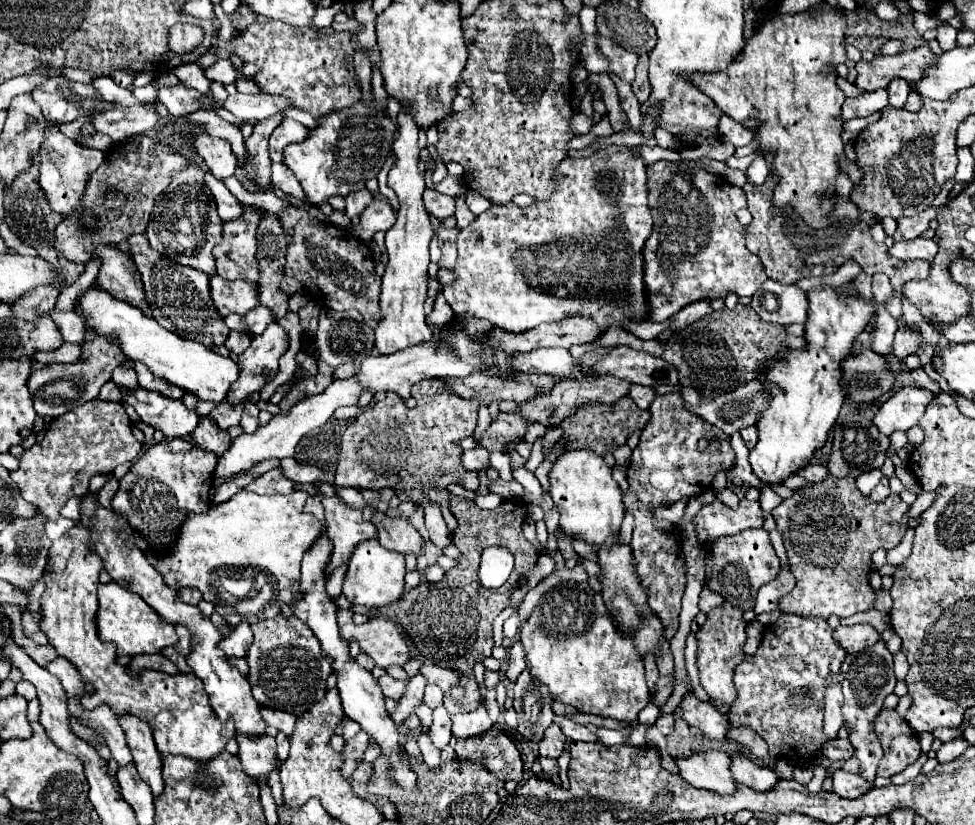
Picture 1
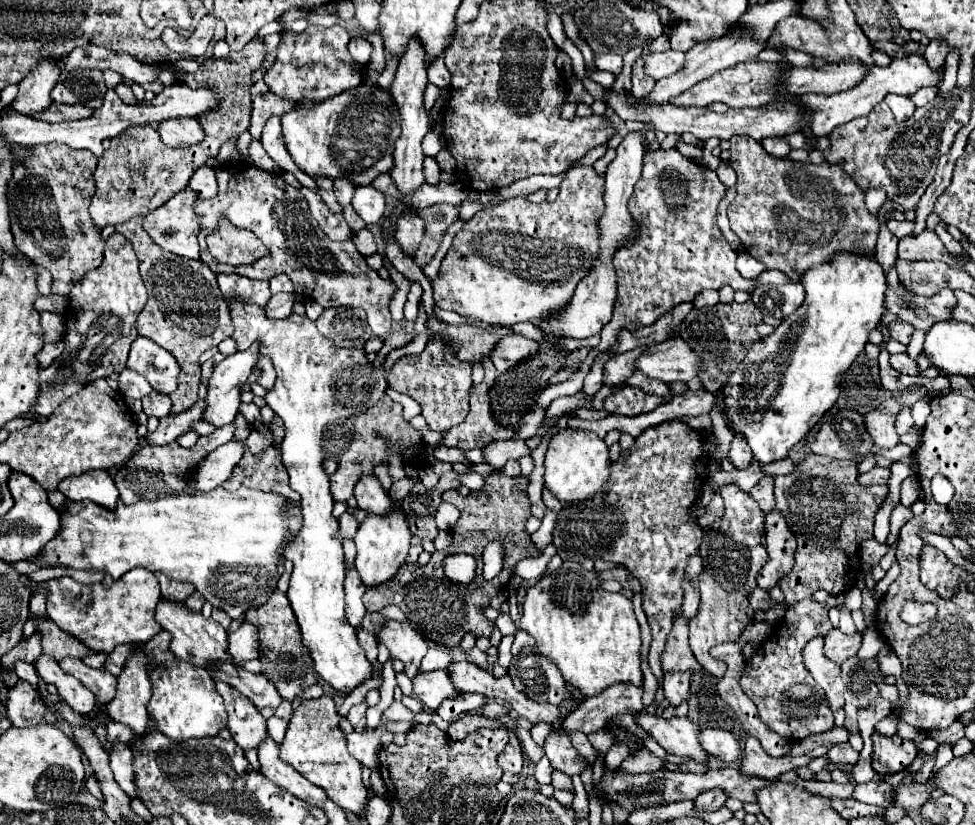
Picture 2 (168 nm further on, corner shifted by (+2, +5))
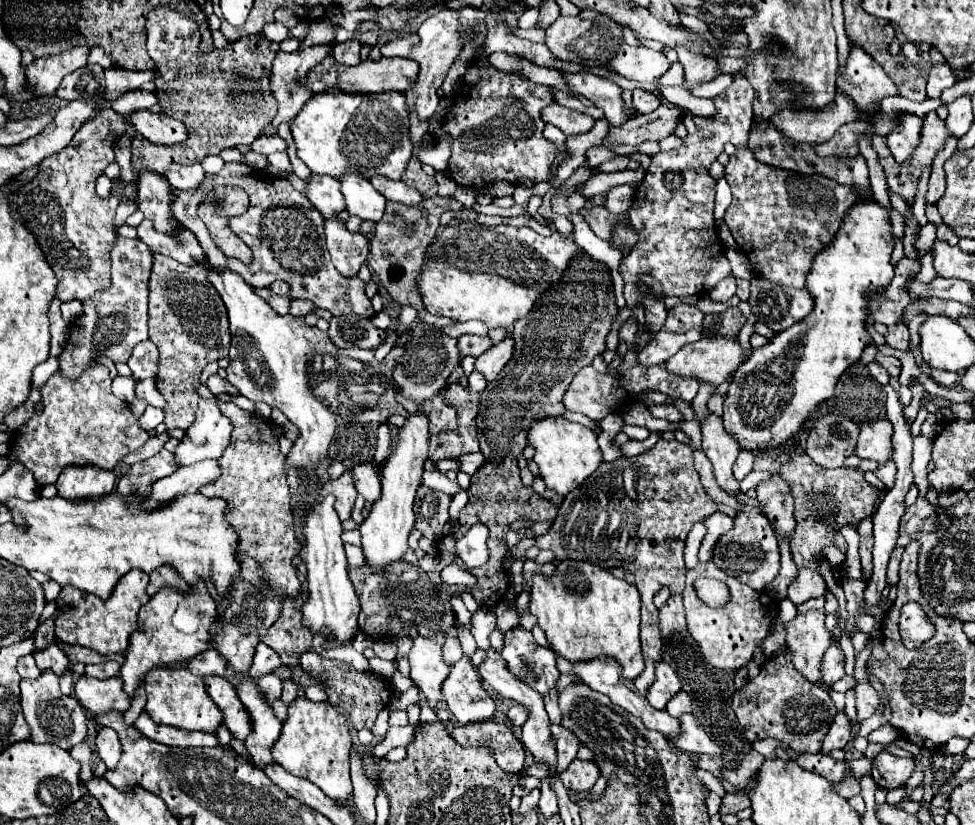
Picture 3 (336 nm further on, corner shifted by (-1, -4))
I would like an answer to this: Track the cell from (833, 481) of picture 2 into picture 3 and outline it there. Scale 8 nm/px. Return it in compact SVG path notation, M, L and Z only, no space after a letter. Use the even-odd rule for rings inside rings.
M806 454L790 458L780 468L780 476L788 482L790 494L794 498L794 518L796 532L790 542L792 558L798 568L818 570L818 558L824 558L822 550L834 546L834 534L844 526L858 526L864 518L874 514L874 504L880 498L880 490L864 480L864 474L858 468L836 468L826 470L812 462Z

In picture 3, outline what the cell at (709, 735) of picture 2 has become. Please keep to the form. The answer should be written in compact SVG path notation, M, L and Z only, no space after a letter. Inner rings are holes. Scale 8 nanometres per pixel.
M684 714L680 718L682 726L684 726L684 734L680 738L676 738L676 746L682 748L682 750L688 750L688 752L702 752L702 754L712 754L712 756L722 756L722 748L716 746L714 740L708 738L708 734L702 730L700 722L690 716L690 714Z

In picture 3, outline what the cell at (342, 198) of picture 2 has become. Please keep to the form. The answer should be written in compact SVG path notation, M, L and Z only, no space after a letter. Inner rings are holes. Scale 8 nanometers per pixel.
M312 174L306 196L324 218L330 218L332 214L340 214L344 210L344 194L336 178Z

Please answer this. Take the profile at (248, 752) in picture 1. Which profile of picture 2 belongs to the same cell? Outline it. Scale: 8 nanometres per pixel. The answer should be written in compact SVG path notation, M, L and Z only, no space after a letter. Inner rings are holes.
M217 683L215 685L217 693L225 701L227 709L227 729L231 731L231 737L241 749L257 749L257 745L265 739L267 735L267 723L259 709L247 699L237 693L231 685Z

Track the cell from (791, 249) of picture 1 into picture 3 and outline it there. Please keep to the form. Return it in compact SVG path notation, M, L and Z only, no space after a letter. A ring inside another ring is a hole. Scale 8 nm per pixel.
M738 148L736 154L730 156L724 178L728 180L734 196L732 204L724 214L724 220L736 244L748 258L752 272L770 282L778 282L782 286L792 286L792 288L804 288L806 274L810 272L814 256L832 242L842 224L844 214L848 212L848 208L852 208L858 202L858 194L852 186L838 184L836 180L822 174L800 174L792 170L766 166L758 162L752 150L748 148Z

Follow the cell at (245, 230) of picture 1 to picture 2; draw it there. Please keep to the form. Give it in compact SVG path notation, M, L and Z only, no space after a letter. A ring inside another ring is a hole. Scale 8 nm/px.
M247 161L237 165L221 165L215 169L219 195L201 201L197 199L193 209L197 221L201 221L199 245L201 245L201 261L205 261L213 273L237 273L249 279L271 279L273 275L285 273L291 277L295 285L295 293L303 297L311 297L321 307L361 307L367 313L369 327L373 335L385 337L391 331L391 313L389 299L395 293L395 283L383 281L373 269L367 267L365 257L355 249L353 241L331 241L325 233L321 233L315 217L309 213L307 201L283 181L281 175L263 171ZM225 215L235 227L243 227L253 231L269 249L265 257L251 265L225 265L211 257L205 237L207 237L207 219L219 219Z

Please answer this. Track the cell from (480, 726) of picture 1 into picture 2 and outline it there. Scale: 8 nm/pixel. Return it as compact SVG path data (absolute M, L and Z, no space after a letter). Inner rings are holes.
M489 701L481 713L483 713L485 717L491 717L491 719L501 719L501 717L505 717L509 711L507 711L507 707L505 707L503 703Z

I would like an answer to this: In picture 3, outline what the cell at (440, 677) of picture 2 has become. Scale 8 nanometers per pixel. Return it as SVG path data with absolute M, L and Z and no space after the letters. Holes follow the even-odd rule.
M462 656L442 684L442 700L460 724L474 724L494 716L494 700L482 688L470 658Z

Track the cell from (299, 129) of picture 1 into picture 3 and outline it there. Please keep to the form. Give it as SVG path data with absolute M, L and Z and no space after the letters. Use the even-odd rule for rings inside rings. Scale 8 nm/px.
M262 134L252 142L252 150L264 156L270 156L274 152L286 152L288 150L288 142L284 138L280 138L278 134Z

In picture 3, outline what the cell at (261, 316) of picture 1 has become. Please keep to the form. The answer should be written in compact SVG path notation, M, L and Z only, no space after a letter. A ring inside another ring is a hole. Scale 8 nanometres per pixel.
M292 300L290 302L290 314L294 314L294 316L306 316L312 312L312 308L314 308L314 304L308 300Z

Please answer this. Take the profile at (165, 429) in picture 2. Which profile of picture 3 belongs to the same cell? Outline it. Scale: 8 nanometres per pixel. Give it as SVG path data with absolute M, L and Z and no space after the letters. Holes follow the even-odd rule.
M166 432L152 436L140 450L128 454L128 458L124 458L124 462L126 462L126 464L134 464L134 462L146 460L146 458L150 458L150 456L156 456L156 454L164 448L164 444L168 442L168 438L170 438L170 434L166 434Z

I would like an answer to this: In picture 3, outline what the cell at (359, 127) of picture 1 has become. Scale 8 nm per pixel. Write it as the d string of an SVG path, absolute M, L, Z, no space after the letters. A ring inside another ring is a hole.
M328 90L328 94L314 94L290 122L298 158L314 174L342 178L344 174L356 172L368 180L372 176L400 180L412 154L408 128L410 120L404 106L404 94L394 90L376 94Z

